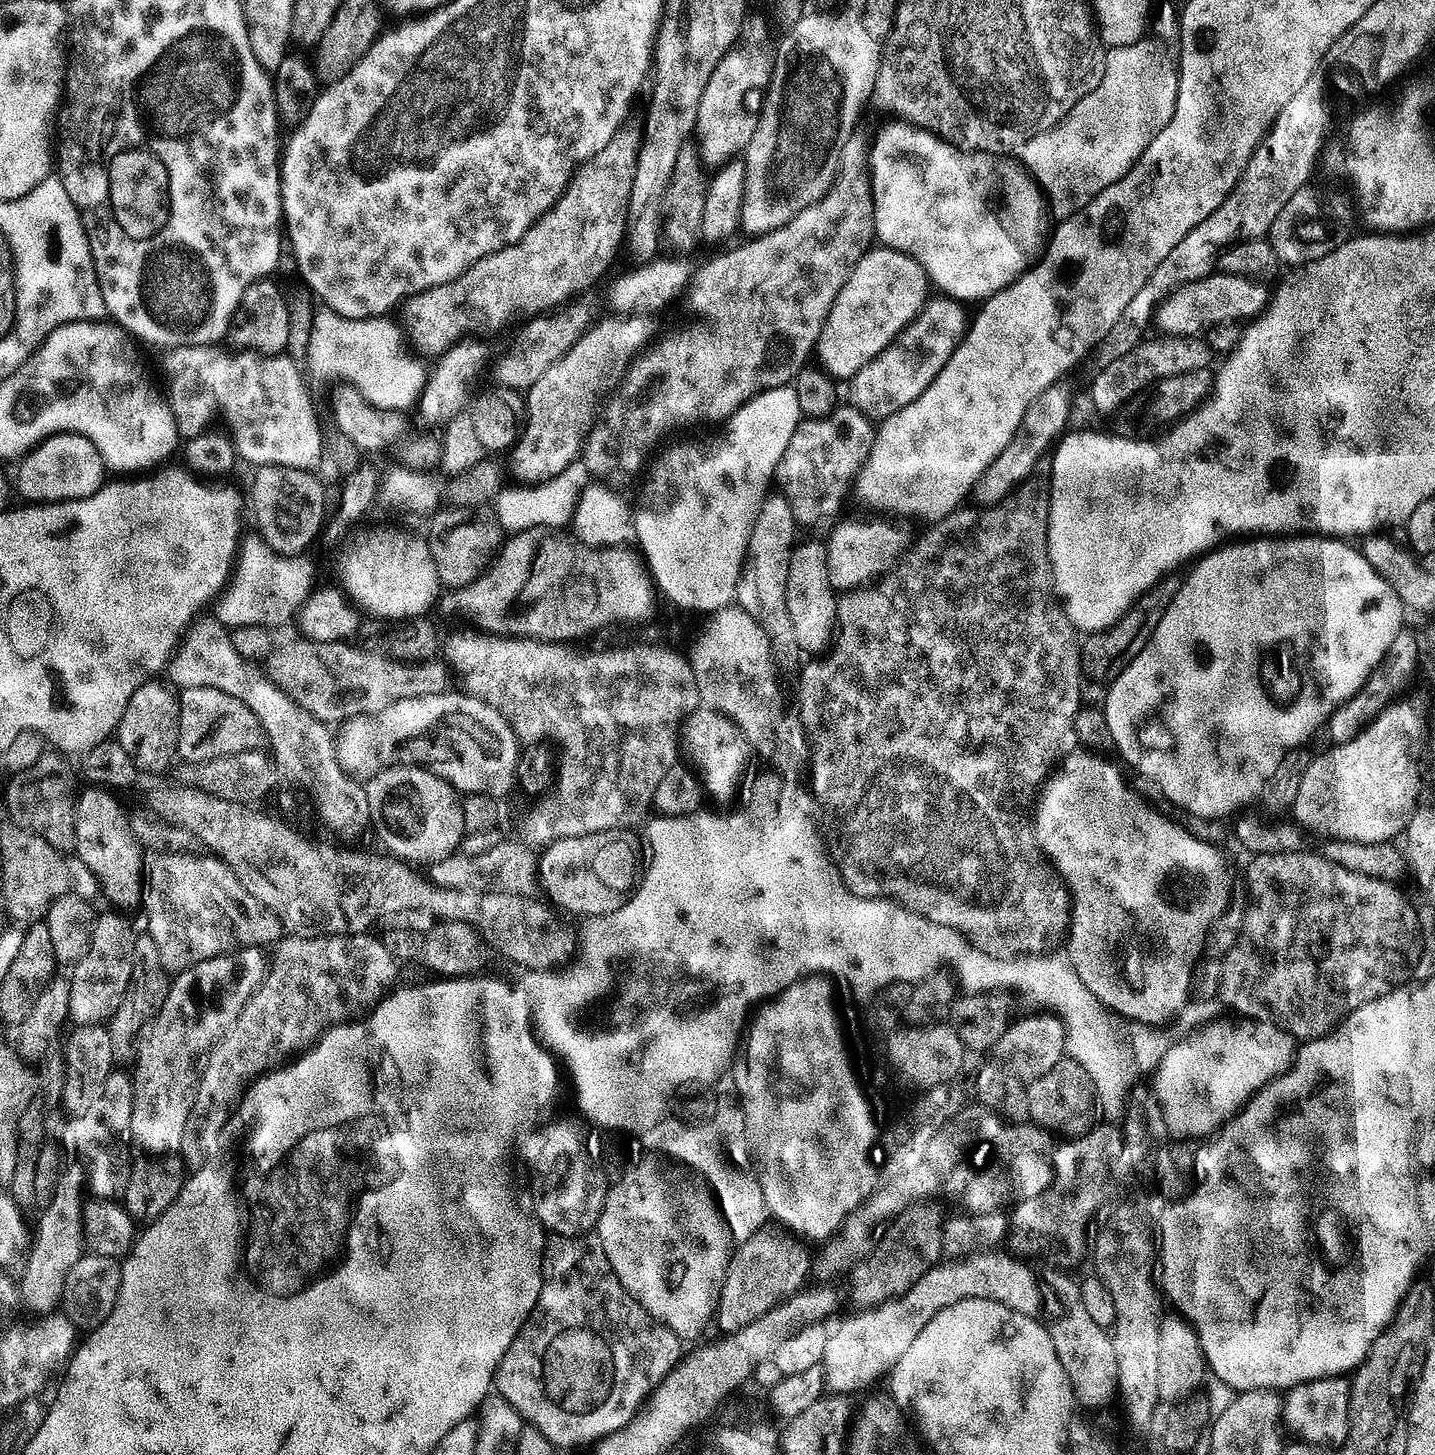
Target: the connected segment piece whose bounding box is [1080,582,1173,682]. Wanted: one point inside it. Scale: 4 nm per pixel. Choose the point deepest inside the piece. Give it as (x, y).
(1103, 655)

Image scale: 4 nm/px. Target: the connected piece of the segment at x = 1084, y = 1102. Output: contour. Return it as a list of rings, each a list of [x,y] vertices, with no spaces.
[[[1065,1058],[1054,1066],[1054,1070],[1049,1070],[1042,1074],[1042,1078],[1028,1080],[1026,1084],[1028,1093],[1026,1102],[1028,1103],[1028,1120],[1031,1123],[1040,1125],[1049,1133],[1066,1132],[1070,1138],[1083,1136],[1089,1128],[1093,1127],[1094,1119],[1092,1115],[1098,1112],[1098,1101],[1096,1099],[1096,1087],[1082,1070],[1082,1066],[1077,1060]]]

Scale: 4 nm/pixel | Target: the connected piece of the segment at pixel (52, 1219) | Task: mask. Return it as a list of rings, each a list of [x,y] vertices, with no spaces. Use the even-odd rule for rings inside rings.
[[[73,1162],[65,1167],[60,1174],[60,1181],[54,1190],[48,1204],[43,1205],[40,1221],[34,1224],[34,1235],[30,1240],[30,1247],[27,1257],[22,1264],[24,1273],[20,1276],[20,1296],[24,1299],[24,1304],[28,1308],[33,1308],[33,1313],[48,1314],[59,1309],[60,1298],[62,1296],[63,1283],[70,1268],[78,1262],[80,1256],[86,1248],[86,1233],[84,1230],[84,1201],[86,1199],[86,1177],[84,1175],[84,1165]]]

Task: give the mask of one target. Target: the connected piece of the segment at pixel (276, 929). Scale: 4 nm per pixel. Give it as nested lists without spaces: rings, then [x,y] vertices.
[[[160,852],[146,864],[146,891],[142,896],[142,909],[148,919],[147,935],[154,938],[158,954],[162,954],[162,966],[169,974],[186,971],[206,958],[223,956],[225,952],[235,952],[238,948],[259,948],[272,946],[281,939],[280,920],[268,908],[256,901],[238,882],[224,861],[211,854],[187,852]]]

